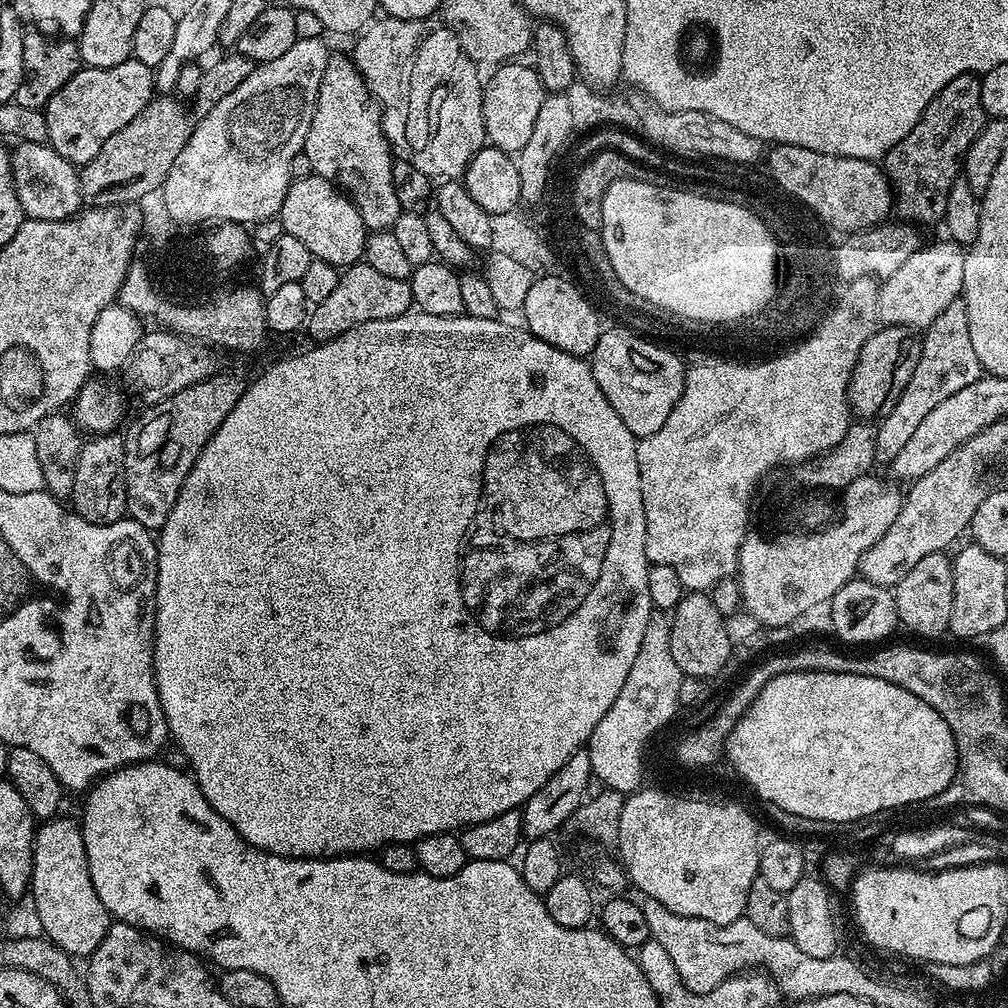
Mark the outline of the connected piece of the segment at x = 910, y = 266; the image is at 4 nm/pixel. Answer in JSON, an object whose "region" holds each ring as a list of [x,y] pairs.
{"region":[[[943,238],[937,244],[925,243],[890,278],[879,285],[879,323],[884,326],[902,326],[913,330],[923,330],[950,306],[950,302],[961,299],[962,270],[965,249],[951,238]]]}

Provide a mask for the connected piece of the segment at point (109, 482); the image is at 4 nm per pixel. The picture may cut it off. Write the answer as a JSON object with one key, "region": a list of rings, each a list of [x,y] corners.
{"region":[[[116,432],[93,435],[83,441],[78,454],[78,470],[74,472],[74,490],[70,497],[71,507],[86,522],[113,524],[125,519],[128,506],[128,482],[124,479],[125,437]]]}

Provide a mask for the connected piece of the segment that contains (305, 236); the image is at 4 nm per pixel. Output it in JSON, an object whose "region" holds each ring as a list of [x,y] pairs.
{"region":[[[321,176],[293,180],[280,207],[278,223],[287,235],[303,242],[315,259],[332,264],[337,270],[357,263],[364,255],[366,229],[360,211],[333,181]]]}

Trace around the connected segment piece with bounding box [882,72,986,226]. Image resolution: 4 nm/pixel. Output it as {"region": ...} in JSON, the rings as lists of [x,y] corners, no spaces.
{"region":[[[967,72],[946,82],[926,106],[914,130],[882,157],[884,173],[892,182],[895,211],[900,211],[905,221],[917,226],[943,221],[948,192],[961,175],[963,158],[985,123],[980,76]]]}

